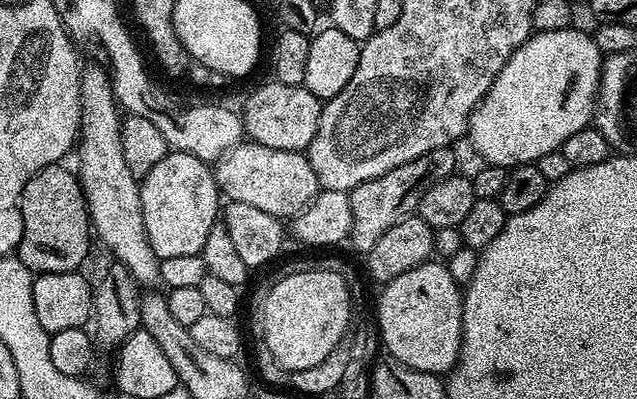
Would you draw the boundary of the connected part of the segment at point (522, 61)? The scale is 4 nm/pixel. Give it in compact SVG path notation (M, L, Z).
M578 26L535 32L530 36L512 54L509 62L501 66L501 74L497 74L493 86L489 86L485 98L467 123L466 139L479 151L481 161L514 170L522 164L542 162L550 152L558 153L567 138L592 123L604 59L594 35L590 31L582 32Z

